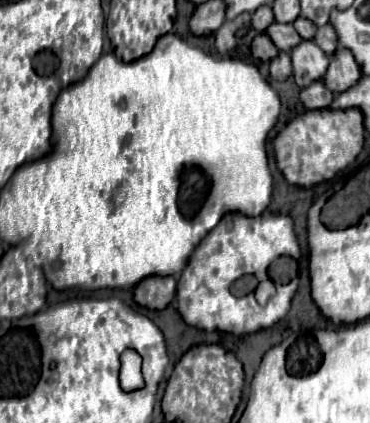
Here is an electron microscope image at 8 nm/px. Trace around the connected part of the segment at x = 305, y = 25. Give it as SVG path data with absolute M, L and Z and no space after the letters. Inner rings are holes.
M299 17L299 19L295 19L295 29L297 29L297 33L303 37L303 39L313 39L315 37L315 31L317 31L317 25L315 23L311 23L309 19L305 19L305 17Z

